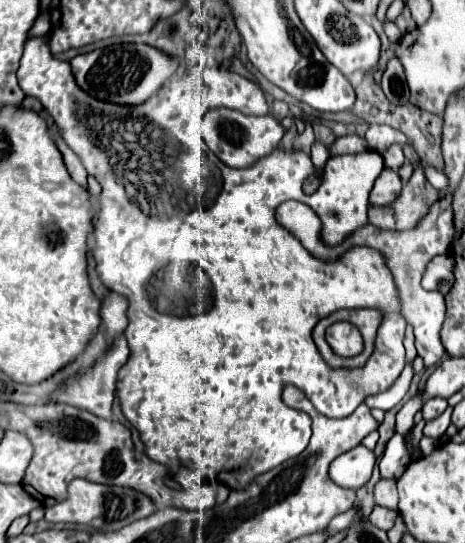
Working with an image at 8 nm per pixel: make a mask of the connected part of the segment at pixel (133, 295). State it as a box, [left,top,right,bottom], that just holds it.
[18,38,406,488]

